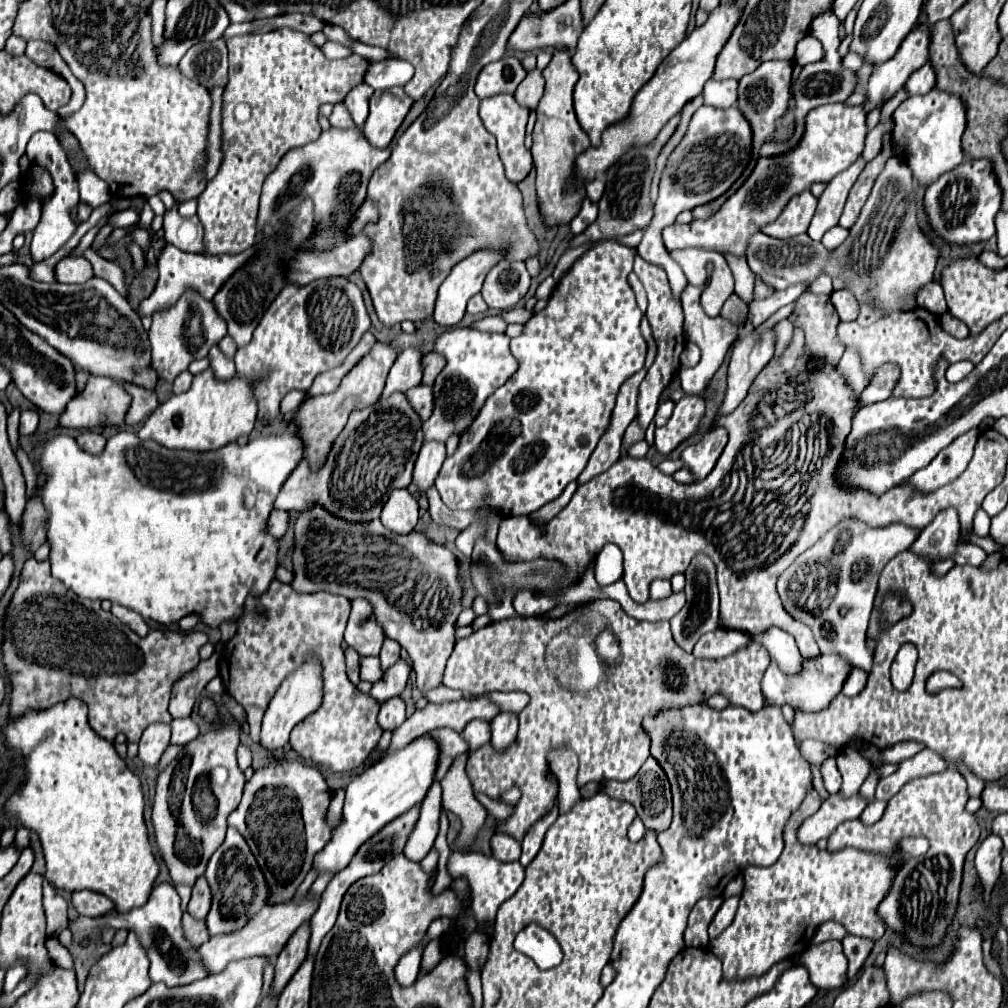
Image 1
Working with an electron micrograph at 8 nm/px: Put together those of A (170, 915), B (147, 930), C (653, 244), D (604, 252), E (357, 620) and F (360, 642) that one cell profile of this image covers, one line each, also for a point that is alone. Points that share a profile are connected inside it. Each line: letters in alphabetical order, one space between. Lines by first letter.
A B
C
D
E F

